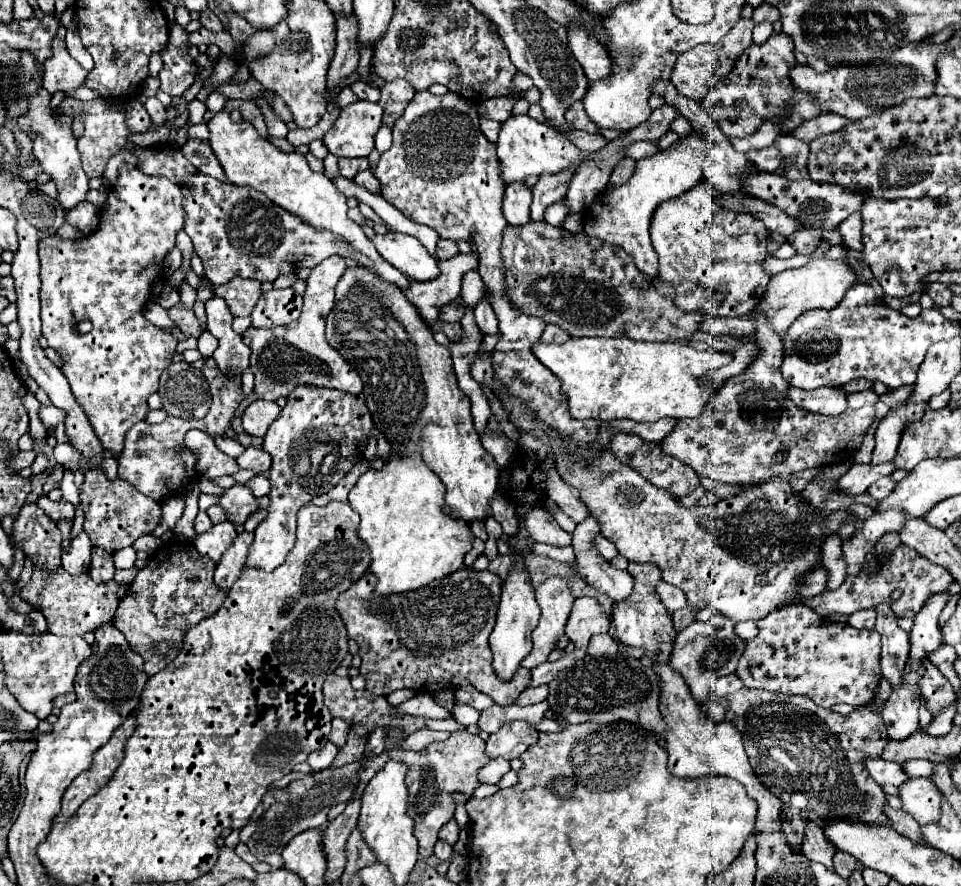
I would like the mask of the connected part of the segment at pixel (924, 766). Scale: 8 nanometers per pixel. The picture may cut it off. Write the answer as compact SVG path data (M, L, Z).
M922 759L922 761L906 761L902 763L902 769L906 773L908 779L916 779L916 777L930 777L932 775L932 763Z

